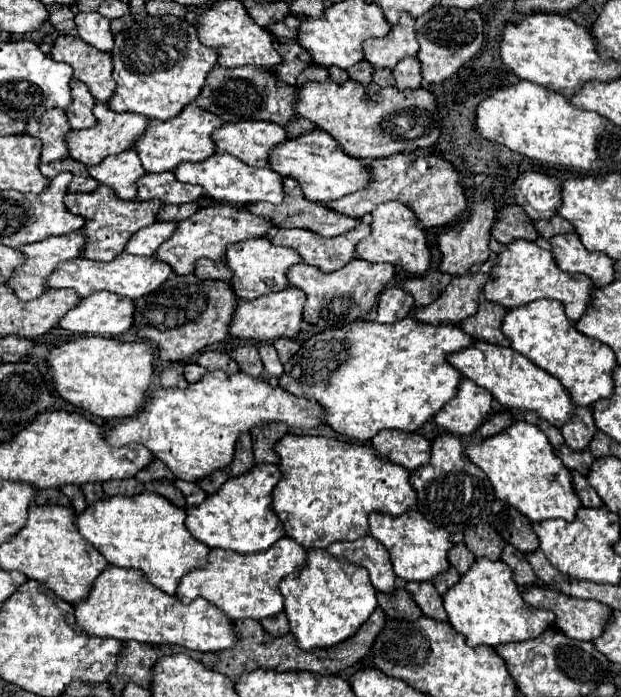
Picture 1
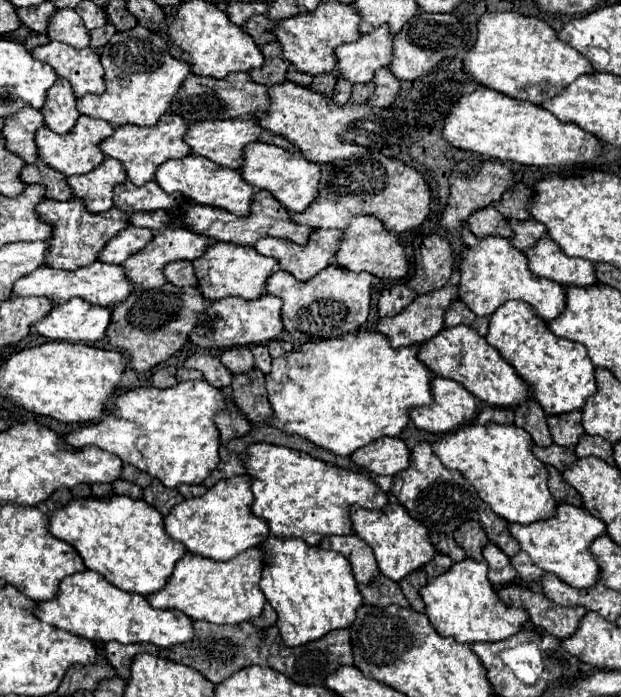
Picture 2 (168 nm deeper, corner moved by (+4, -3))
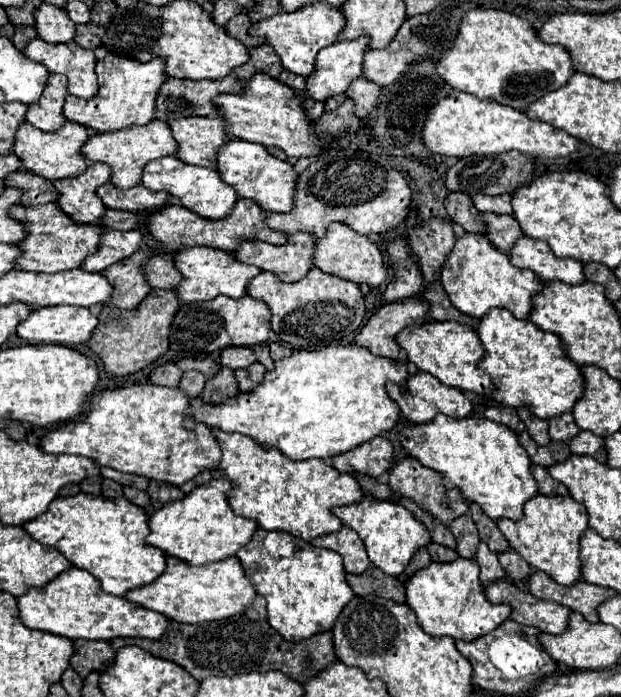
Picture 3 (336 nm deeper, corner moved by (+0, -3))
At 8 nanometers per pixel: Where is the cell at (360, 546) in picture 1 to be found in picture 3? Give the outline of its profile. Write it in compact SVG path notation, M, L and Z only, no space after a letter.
M346 526L340 532L314 538L312 544L338 552L344 558L344 568L348 574L362 574L372 564L360 536Z

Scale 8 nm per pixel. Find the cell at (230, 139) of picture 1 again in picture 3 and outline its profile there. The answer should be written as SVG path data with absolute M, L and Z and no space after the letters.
M192 116L192 118L178 118L178 120L168 120L170 128L172 128L172 134L178 142L178 152L176 156L188 164L196 164L196 166L204 166L204 168L216 168L216 156L220 152L220 148L230 142L228 138L228 124L222 116L216 116L216 118L198 118L198 116Z

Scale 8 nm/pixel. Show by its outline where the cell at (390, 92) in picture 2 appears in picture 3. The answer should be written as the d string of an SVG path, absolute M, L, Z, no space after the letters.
M358 78L350 84L350 88L346 90L346 94L356 102L356 114L360 118L366 118L372 110L376 110L378 106L378 98L382 94L382 86L372 84L370 80Z

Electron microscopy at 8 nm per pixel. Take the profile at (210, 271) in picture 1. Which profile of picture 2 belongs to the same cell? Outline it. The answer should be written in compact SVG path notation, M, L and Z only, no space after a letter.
M178 260L178 262L170 262L164 266L164 276L166 282L174 284L174 286L196 286L196 276L194 276L194 268L190 262Z

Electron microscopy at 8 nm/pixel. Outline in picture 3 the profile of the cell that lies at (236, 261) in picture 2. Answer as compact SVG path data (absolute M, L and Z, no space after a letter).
M194 246L194 248L184 248L176 252L176 268L182 272L184 280L176 288L178 296L182 302L208 302L214 300L216 296L224 294L230 298L242 298L248 294L248 284L252 282L254 276L258 276L262 270L256 266L248 266L240 260L236 260L234 252L224 252L218 248L208 248L208 246Z

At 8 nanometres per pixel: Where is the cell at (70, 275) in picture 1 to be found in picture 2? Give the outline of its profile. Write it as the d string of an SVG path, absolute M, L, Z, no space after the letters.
M96 260L94 264L90 264L86 268L72 270L72 272L54 270L50 266L40 266L34 272L16 280L14 286L12 286L12 294L14 296L44 296L52 304L64 304L70 298L82 298L90 304L100 304L100 306L110 308L110 304L118 304L120 300L126 300L128 294L132 294L132 286L128 284L128 280L124 276L122 266L102 264L102 262Z

